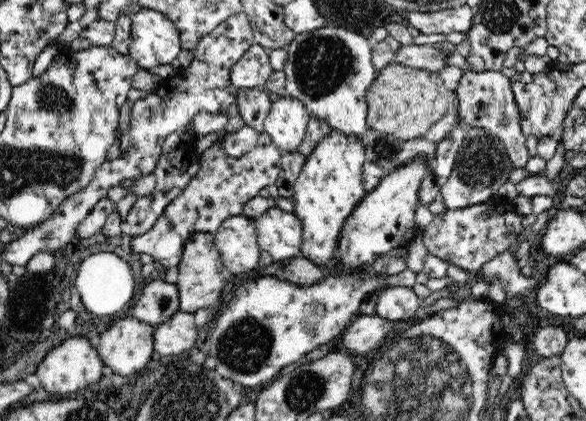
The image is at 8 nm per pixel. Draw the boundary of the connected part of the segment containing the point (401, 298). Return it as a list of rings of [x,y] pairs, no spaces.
[[[388,285],[378,294],[375,314],[392,323],[415,317],[423,307],[412,287]]]

